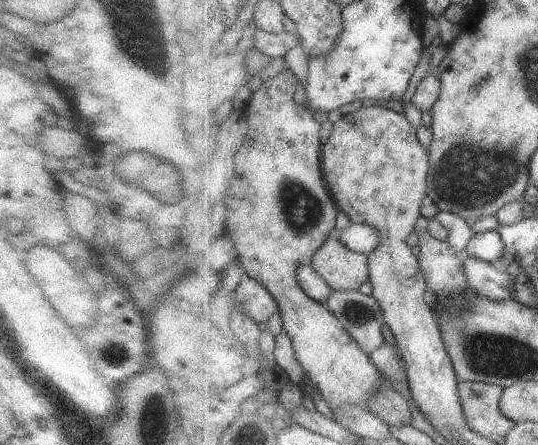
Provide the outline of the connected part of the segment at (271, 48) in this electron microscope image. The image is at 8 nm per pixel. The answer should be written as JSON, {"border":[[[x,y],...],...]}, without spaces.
{"border":[[[255,26],[250,31],[254,35],[255,46],[264,54],[272,58],[278,56],[285,56],[290,53],[298,43],[301,43],[299,33],[292,33],[284,30],[279,34],[275,34],[258,26]]]}

